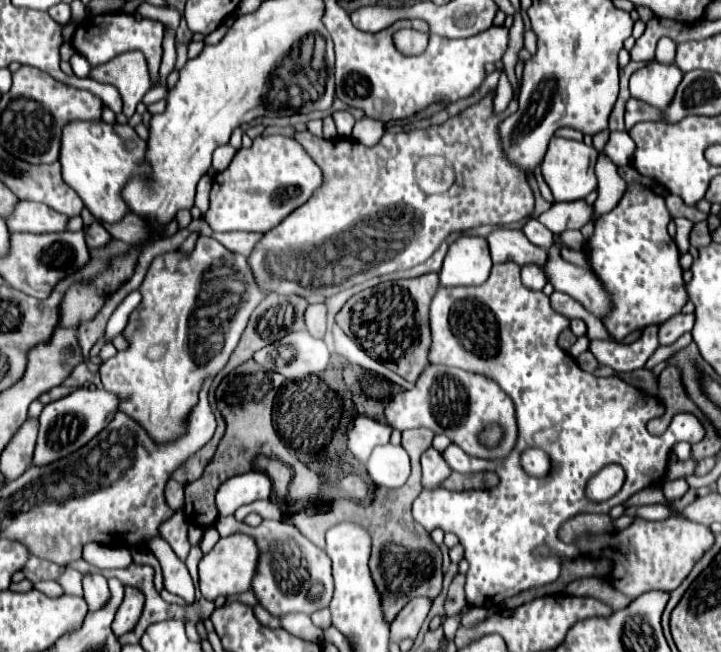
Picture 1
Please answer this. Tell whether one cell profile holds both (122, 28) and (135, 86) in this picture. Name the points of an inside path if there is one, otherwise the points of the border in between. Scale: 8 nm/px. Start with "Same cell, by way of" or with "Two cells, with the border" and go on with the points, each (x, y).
Two cells, with the border (92, 67), (106, 64), (119, 54), (139, 51), (146, 56), (153, 85)

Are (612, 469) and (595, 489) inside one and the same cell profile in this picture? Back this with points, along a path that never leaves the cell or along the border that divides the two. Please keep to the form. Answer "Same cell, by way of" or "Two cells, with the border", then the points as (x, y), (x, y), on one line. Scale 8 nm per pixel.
Same cell, by way of (602, 479)

